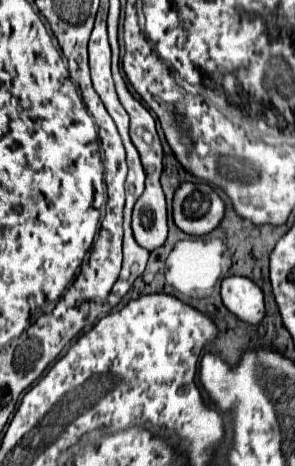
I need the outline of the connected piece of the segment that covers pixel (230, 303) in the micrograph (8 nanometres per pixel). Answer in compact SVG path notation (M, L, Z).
M243 276L225 278L221 284L223 304L241 320L259 324L265 318L265 302L261 288Z

